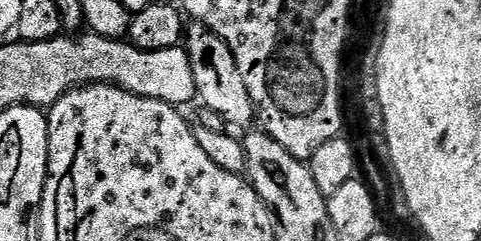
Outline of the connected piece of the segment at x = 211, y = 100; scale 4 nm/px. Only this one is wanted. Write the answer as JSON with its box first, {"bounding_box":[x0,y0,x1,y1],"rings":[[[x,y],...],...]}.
{"bounding_box":[184,23,255,125],"rings":[[[197,23],[185,30],[184,37],[188,63],[192,63],[192,79],[196,79],[197,100],[203,101],[216,116],[223,117],[230,125],[246,125],[255,120],[254,104],[248,95],[248,87],[244,87],[244,79],[228,43],[224,43],[224,39],[217,37],[208,27]]]}

